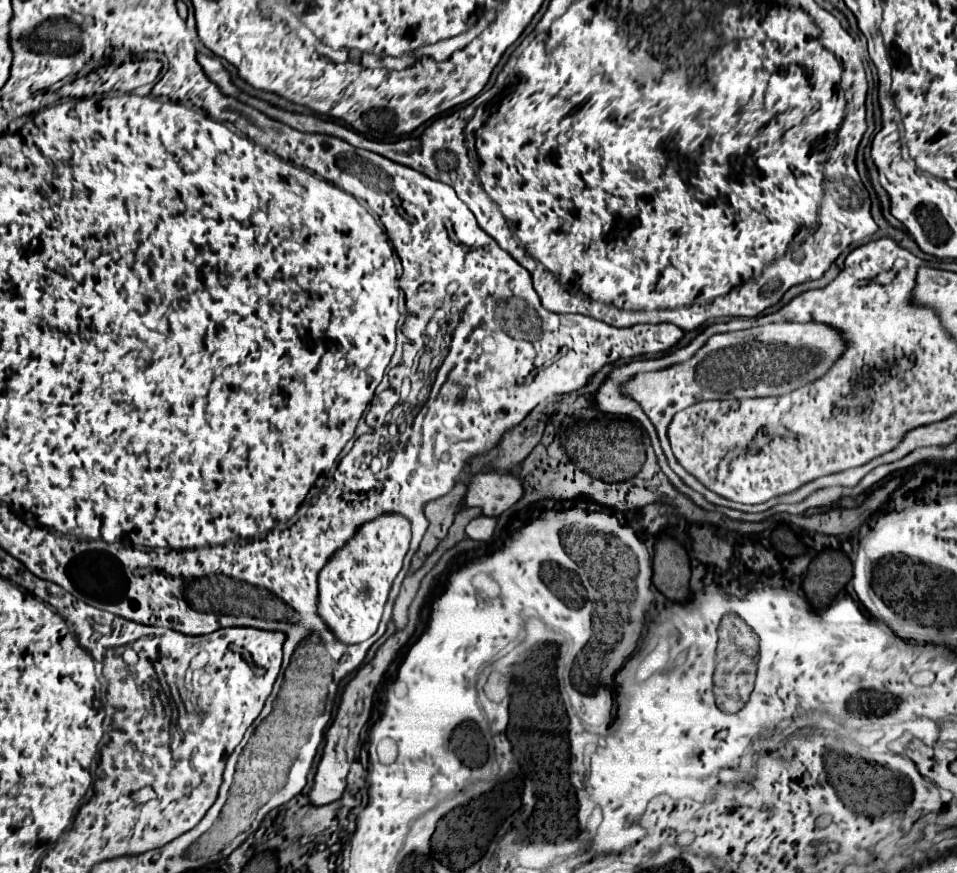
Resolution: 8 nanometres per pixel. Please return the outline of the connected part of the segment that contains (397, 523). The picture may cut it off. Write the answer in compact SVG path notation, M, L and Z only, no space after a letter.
M384 514L364 524L356 532L356 536L342 550L338 550L330 558L330 564L320 572L318 612L342 642L358 644L368 640L378 630L388 592L402 568L408 546L410 528L406 518L398 514Z

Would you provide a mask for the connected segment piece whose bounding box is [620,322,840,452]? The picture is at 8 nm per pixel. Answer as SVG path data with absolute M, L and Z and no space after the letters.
M778 322L778 324L764 324L740 332L724 332L724 334L714 334L708 338L708 342L686 362L674 364L666 370L656 370L656 372L646 372L646 374L636 374L634 378L626 380L620 386L620 394L634 400L644 414L650 418L654 424L660 446L664 452L668 452L668 438L666 438L666 426L672 420L672 416L686 406L692 406L700 400L722 400L722 398L756 398L756 396L776 396L776 394L786 394L792 392L810 380L816 380L832 366L832 360L836 360L836 354L840 354L840 342L836 342L836 334L824 326L816 324L796 324L796 322Z

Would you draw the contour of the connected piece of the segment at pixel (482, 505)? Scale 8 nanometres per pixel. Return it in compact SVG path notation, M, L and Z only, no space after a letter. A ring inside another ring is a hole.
M488 470L468 480L462 508L480 508L484 516L500 516L504 510L514 506L522 494L522 480L516 474Z

